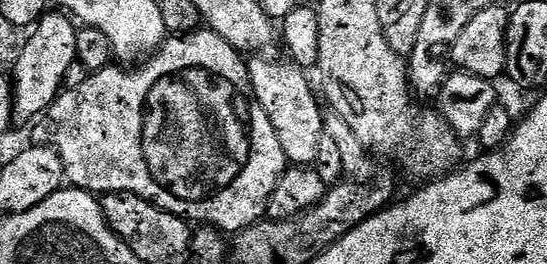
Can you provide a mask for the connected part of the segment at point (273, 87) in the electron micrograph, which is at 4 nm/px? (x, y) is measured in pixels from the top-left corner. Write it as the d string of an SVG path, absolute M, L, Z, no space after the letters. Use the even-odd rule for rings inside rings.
M255 57L248 62L247 81L253 96L258 101L277 133L282 151L292 164L308 166L316 158L325 133L325 117L317 107L311 85L305 77L306 72L291 61L271 61ZM305 141L305 143L297 143ZM307 151L309 156L303 155Z

